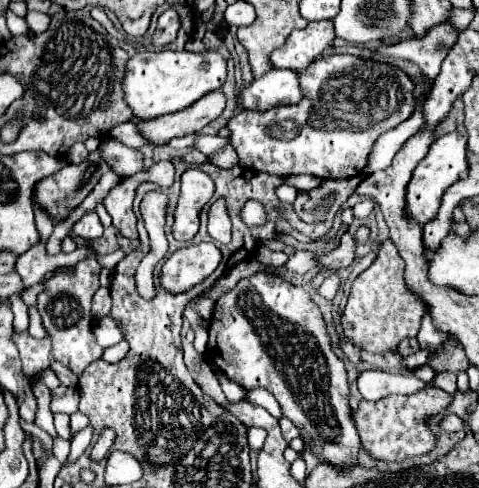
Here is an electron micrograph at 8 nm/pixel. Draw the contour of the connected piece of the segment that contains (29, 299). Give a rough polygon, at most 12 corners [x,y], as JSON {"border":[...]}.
{"border":[[55,271],[48,272],[38,284],[22,292],[26,305],[36,305],[38,294],[44,289],[44,281]]}

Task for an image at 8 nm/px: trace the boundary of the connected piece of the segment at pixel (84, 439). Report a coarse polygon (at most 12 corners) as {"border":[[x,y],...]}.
{"border":[[88,424],[74,434],[68,462],[74,462],[92,440]]}

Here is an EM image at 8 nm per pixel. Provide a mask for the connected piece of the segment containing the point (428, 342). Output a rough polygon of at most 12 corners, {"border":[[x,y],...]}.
{"border":[[426,312],[422,328],[418,332],[420,346],[442,348],[446,334],[432,326]]}

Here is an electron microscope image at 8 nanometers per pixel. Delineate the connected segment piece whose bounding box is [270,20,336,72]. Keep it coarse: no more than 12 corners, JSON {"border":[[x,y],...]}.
{"border":[[332,20],[294,30],[270,60],[304,72],[334,44]]}

